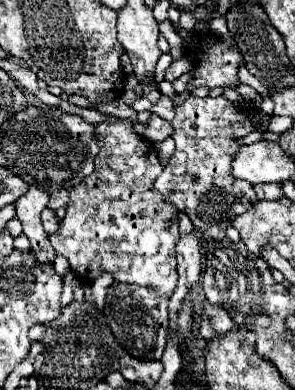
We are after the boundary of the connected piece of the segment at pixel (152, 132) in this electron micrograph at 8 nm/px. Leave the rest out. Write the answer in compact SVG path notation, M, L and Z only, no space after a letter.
M151 114L147 125L134 123L133 129L141 139L147 139L151 143L159 143L159 141L163 141L165 137L171 135L171 122L165 121L155 114Z

